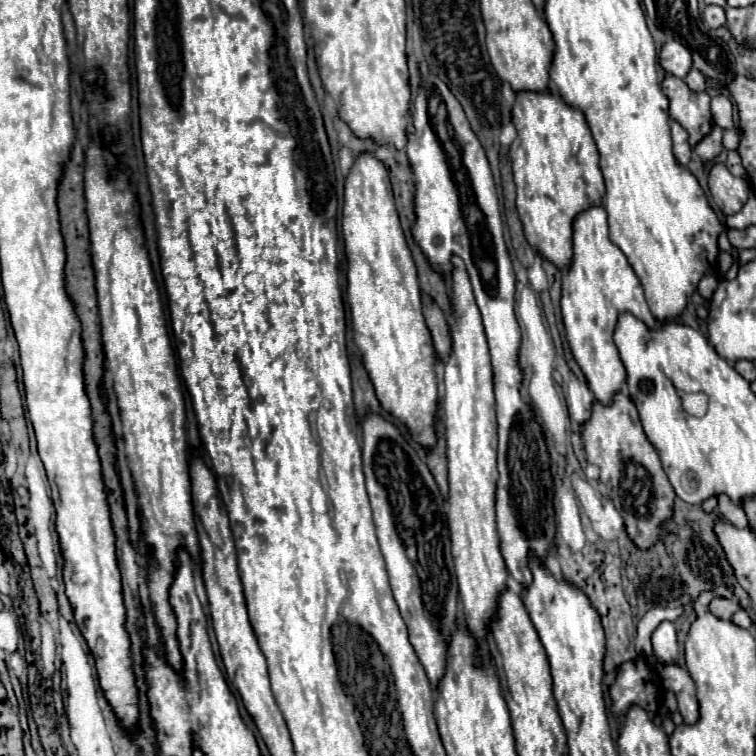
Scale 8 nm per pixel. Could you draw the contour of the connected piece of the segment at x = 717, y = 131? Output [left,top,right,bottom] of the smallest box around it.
[693,125,723,161]

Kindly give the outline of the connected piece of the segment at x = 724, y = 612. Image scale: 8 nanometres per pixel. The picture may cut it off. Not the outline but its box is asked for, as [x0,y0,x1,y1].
[709,597,739,619]

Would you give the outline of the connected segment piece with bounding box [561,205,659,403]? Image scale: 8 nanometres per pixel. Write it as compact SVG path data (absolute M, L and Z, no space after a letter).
M593 205L573 219L573 257L563 269L561 315L573 357L585 373L595 399L601 403L609 403L613 393L617 393L625 381L625 367L613 343L615 321L621 311L631 311L651 329L659 323L645 301L641 281L633 267L621 249L609 239L605 209L601 205Z

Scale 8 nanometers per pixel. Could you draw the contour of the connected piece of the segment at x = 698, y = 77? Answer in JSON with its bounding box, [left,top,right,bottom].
[683,69,707,91]

